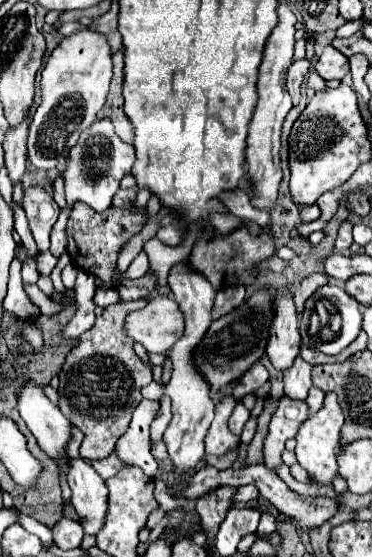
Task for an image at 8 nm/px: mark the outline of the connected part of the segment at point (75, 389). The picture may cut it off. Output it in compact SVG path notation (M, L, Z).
M146 298L130 302L120 300L104 308L104 312L96 316L94 326L80 336L80 342L68 352L62 372L58 374L60 410L78 430L82 430L84 440L80 454L88 462L102 460L114 452L118 438L128 430L134 408L142 400L140 388L152 382L152 372L136 356L132 350L134 342L122 330L126 314L142 308L146 302Z

